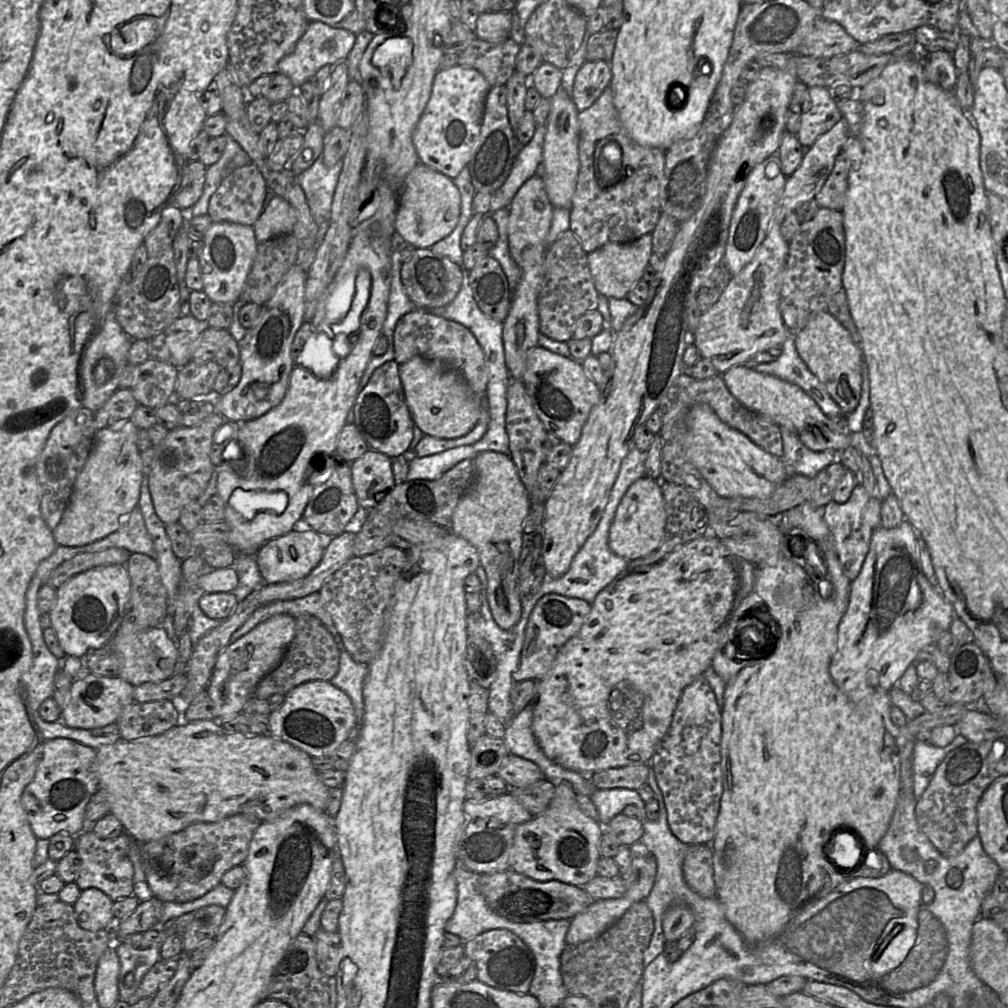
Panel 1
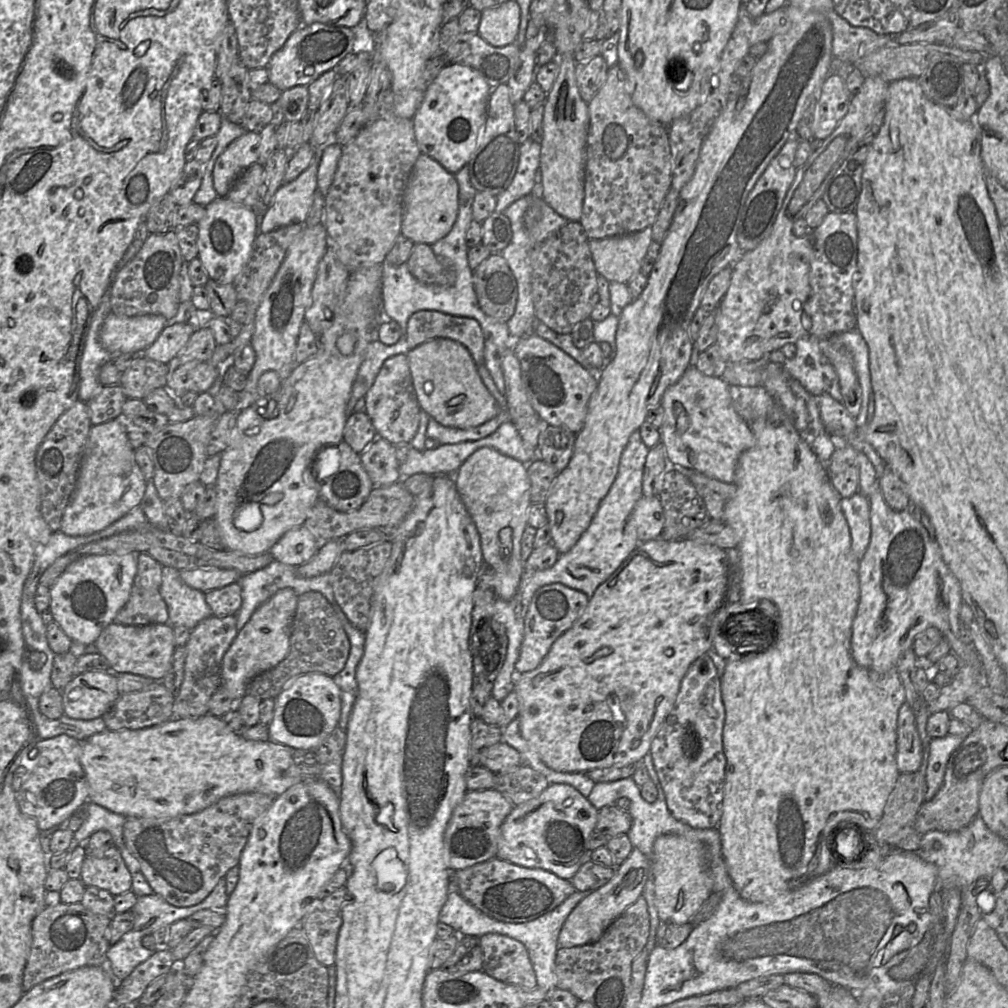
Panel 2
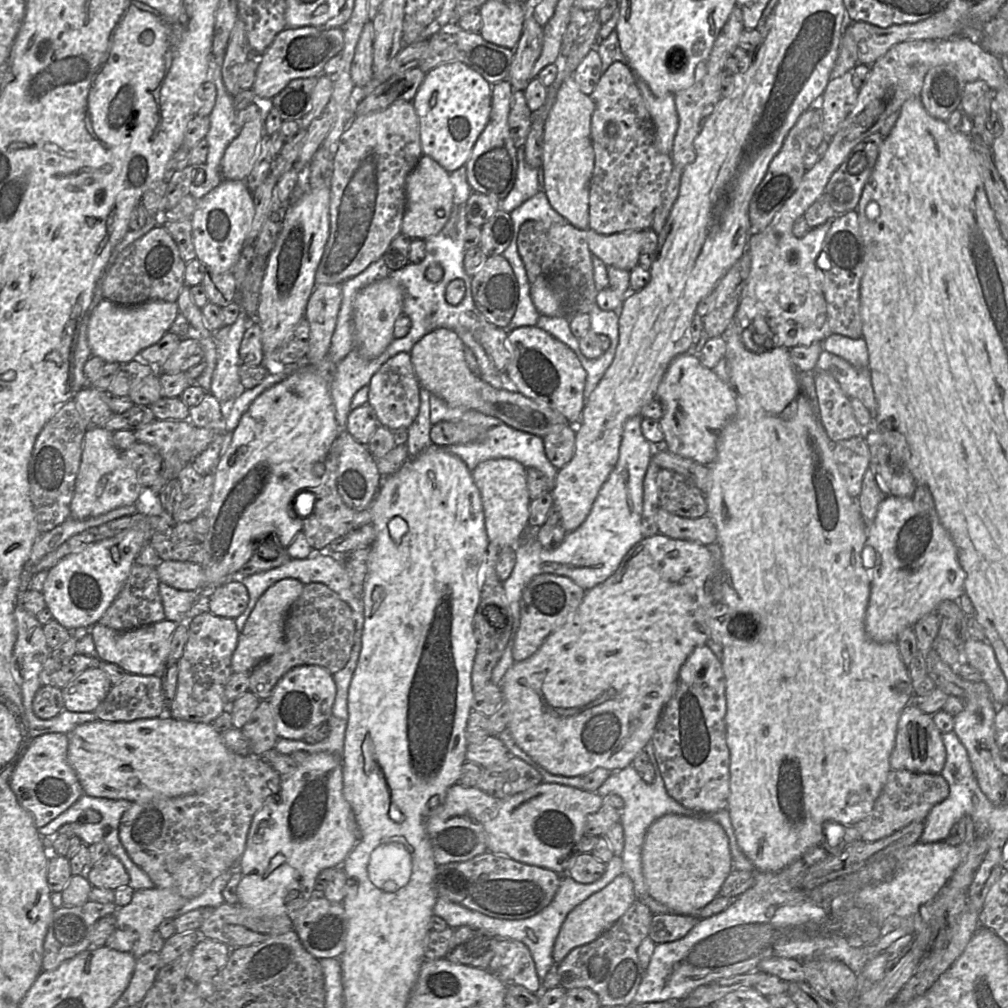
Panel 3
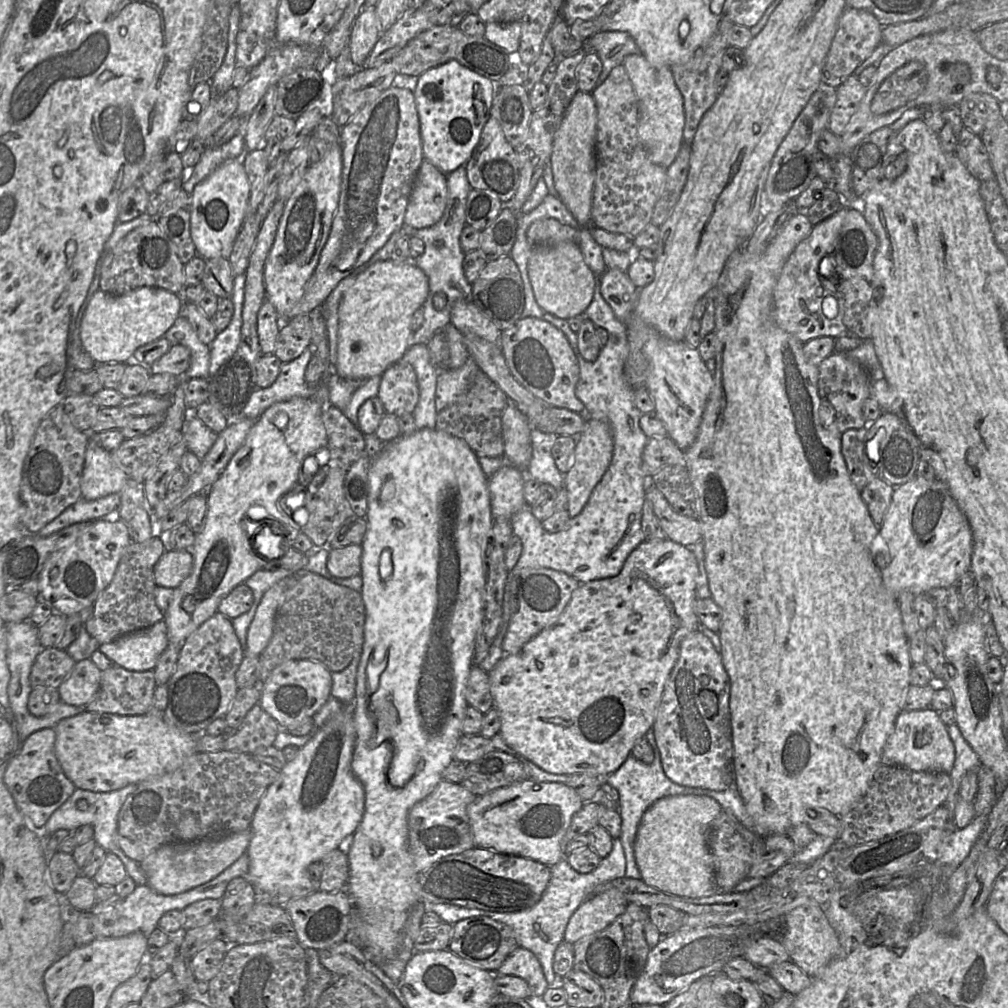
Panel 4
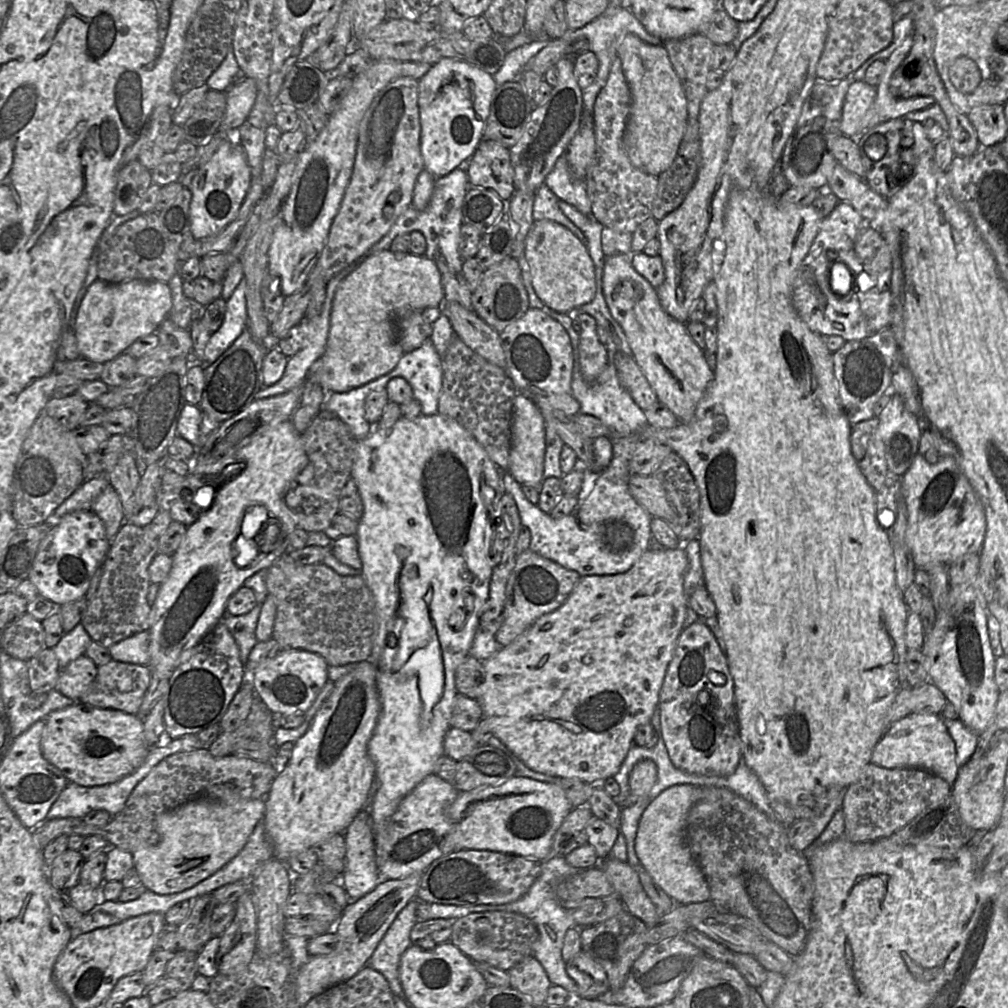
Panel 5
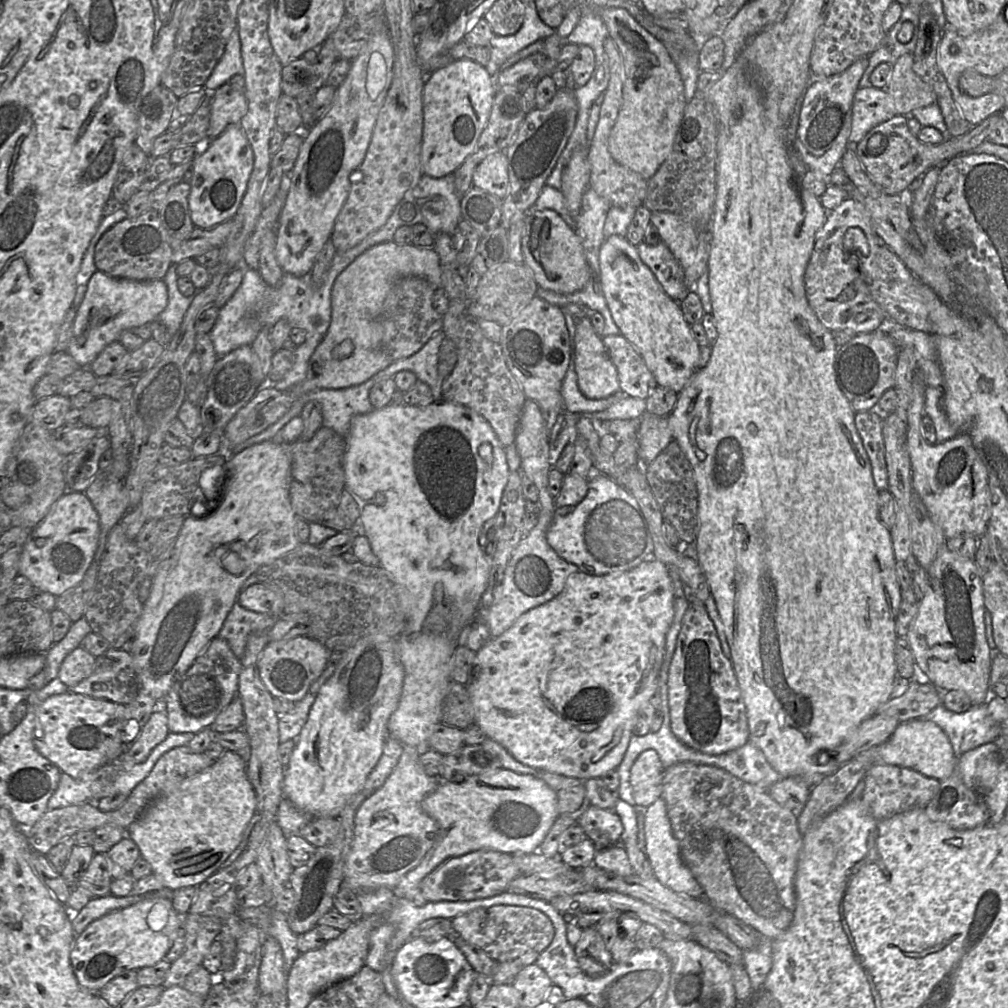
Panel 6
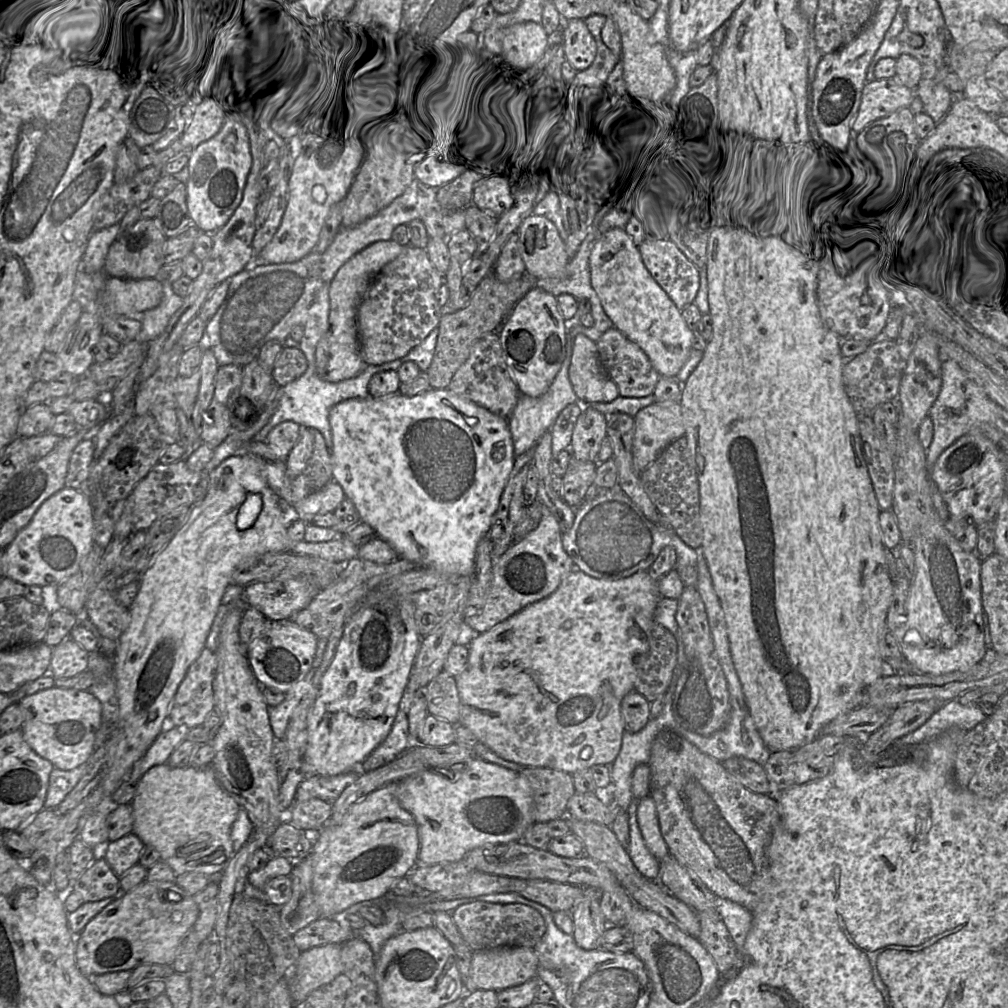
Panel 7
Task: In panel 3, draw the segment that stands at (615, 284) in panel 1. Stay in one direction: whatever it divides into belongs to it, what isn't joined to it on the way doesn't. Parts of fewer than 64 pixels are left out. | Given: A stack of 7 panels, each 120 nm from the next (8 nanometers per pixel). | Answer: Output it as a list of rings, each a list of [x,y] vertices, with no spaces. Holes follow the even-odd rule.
[[[588,228],[586,232],[589,250],[606,266],[630,272],[639,264],[641,247],[647,230],[603,235]]]

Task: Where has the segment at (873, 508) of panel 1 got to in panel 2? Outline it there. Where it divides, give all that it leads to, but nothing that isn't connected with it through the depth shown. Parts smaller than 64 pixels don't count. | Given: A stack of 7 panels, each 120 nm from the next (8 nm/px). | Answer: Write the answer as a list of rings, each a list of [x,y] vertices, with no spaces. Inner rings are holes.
[[[861,492],[840,500],[841,511],[851,535],[851,550],[861,561],[871,537],[869,500]]]

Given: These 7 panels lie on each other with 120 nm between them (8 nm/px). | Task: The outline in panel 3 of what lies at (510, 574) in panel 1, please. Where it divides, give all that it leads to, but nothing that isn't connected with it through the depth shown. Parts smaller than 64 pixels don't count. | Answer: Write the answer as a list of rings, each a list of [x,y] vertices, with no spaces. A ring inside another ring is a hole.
[[[509,458],[489,459],[471,471],[483,504],[485,528],[490,542],[500,548],[517,547],[528,526],[530,498],[526,468]]]

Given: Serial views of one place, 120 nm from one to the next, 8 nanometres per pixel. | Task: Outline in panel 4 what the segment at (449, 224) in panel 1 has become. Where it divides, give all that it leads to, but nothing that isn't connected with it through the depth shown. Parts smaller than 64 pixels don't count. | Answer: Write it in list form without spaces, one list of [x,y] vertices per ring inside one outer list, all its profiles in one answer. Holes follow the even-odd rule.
[[[424,158],[413,183],[404,224],[428,228],[442,217],[447,201],[447,174]]]

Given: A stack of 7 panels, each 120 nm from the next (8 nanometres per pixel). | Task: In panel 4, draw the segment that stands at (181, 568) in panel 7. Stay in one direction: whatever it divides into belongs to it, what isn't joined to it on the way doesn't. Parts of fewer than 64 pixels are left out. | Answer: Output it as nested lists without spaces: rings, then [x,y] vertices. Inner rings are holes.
[[[293,398],[288,401],[277,402],[271,405],[254,421],[254,424],[251,427],[243,445],[233,455],[233,457],[230,459],[226,467],[222,470],[216,481],[208,489],[208,507],[205,524],[203,530],[196,535],[195,542],[190,550],[194,559],[193,569],[190,575],[177,588],[174,589],[174,593],[170,600],[168,609],[164,614],[164,621],[167,626],[170,644],[183,644],[183,642],[188,638],[188,636],[191,635],[201,624],[203,624],[207,619],[209,619],[211,616],[218,612],[217,609],[221,600],[225,596],[227,596],[237,585],[244,583],[251,575],[261,570],[261,568],[265,565],[265,561],[271,561],[273,559],[276,559],[272,557],[261,556],[256,552],[253,546],[253,538],[248,535],[245,529],[246,518],[253,522],[261,522],[263,525],[268,525],[269,527],[272,527],[278,532],[280,532],[280,534],[283,536],[284,543],[282,544],[282,548],[279,553],[284,553],[284,549],[287,547],[291,547],[291,544],[296,540],[299,533],[301,532],[300,525],[296,524],[296,522],[292,518],[290,518],[287,512],[293,512],[292,505],[295,501],[298,500],[299,496],[290,498],[287,503],[285,498],[290,493],[294,493],[295,495],[297,495],[297,491],[295,491],[296,488],[300,488],[300,486],[302,485],[311,483],[311,478],[314,475],[302,473],[303,463],[308,456],[315,455],[322,448],[327,448],[327,434],[323,424],[322,416],[322,407],[317,401],[311,398]]]

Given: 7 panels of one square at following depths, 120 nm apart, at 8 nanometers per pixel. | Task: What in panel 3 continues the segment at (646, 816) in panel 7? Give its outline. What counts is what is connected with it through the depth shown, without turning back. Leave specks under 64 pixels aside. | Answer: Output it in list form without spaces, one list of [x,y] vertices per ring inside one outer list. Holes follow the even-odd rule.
[[[664,815],[646,832],[642,871],[651,897],[673,913],[694,916],[718,896],[732,871],[728,837],[721,825],[709,817]]]

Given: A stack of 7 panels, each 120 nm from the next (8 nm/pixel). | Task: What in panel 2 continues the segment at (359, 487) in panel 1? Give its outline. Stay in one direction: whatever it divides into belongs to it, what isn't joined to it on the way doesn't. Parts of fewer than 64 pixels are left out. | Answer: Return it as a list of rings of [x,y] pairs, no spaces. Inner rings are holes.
[[[377,436],[360,458],[374,488],[385,487],[400,480],[394,445],[387,440]]]

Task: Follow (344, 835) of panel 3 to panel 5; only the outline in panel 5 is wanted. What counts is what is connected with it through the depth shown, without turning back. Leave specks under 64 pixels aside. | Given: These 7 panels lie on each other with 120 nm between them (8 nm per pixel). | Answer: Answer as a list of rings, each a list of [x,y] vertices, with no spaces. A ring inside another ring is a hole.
[[[369,660],[360,661],[350,672],[334,682],[331,694],[316,712],[309,729],[295,742],[291,757],[272,781],[265,798],[263,824],[274,848],[274,857],[286,862],[292,853],[312,848],[333,834],[344,833],[364,809],[375,780],[375,764],[367,747],[379,713],[376,668]]]

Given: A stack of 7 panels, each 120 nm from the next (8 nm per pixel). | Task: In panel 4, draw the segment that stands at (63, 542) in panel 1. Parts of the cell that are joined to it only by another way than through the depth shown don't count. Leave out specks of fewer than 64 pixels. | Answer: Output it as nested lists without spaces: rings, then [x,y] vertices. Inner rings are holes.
[[[89,435],[81,477],[81,497],[96,500],[120,493],[128,476],[114,463],[111,453],[98,445]]]

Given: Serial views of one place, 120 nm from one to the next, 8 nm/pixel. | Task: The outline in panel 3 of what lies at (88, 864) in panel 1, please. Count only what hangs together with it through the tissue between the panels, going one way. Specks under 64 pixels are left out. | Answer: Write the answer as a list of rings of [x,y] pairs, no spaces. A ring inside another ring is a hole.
[[[111,853],[89,867],[85,875],[92,886],[113,891],[129,883],[129,875],[123,863]]]

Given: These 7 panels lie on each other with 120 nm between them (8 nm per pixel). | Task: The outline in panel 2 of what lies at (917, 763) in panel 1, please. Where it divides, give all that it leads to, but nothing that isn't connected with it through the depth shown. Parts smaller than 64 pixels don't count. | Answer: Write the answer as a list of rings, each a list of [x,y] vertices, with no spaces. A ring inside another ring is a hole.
[[[950,735],[933,738],[926,747],[925,777],[927,791],[925,800],[928,801],[940,789],[946,770],[947,762],[954,750],[964,739],[957,735]]]

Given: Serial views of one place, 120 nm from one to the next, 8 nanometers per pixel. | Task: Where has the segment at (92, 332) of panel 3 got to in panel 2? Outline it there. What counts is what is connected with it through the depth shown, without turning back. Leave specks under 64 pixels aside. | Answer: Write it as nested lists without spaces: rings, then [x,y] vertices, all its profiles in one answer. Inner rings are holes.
[[[110,312],[101,326],[100,342],[111,355],[143,352],[167,323],[162,315],[125,317]]]

